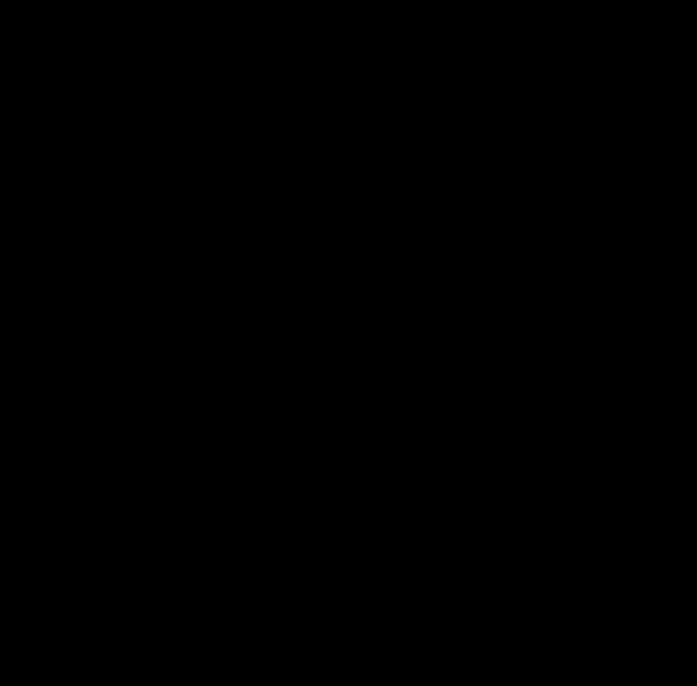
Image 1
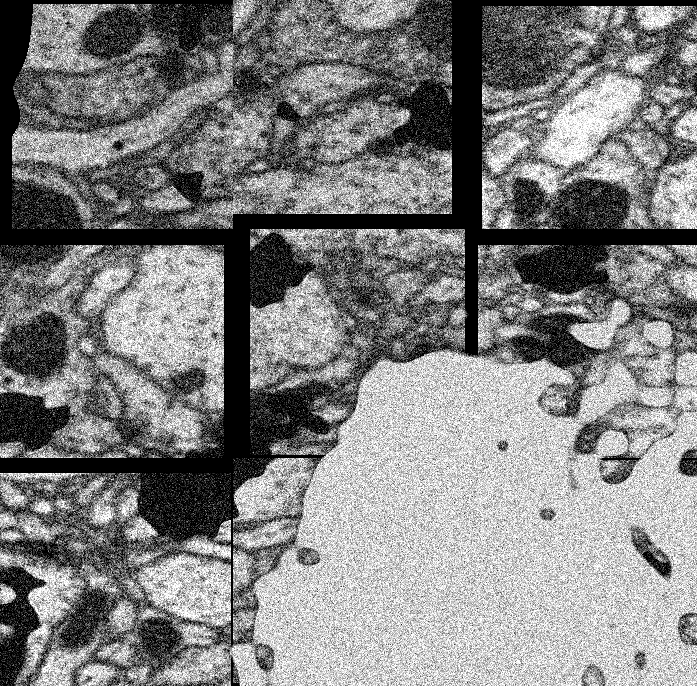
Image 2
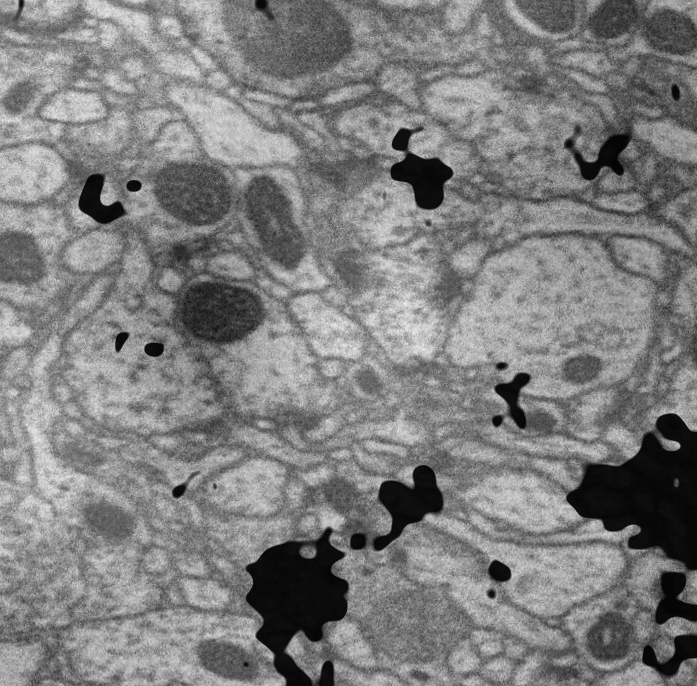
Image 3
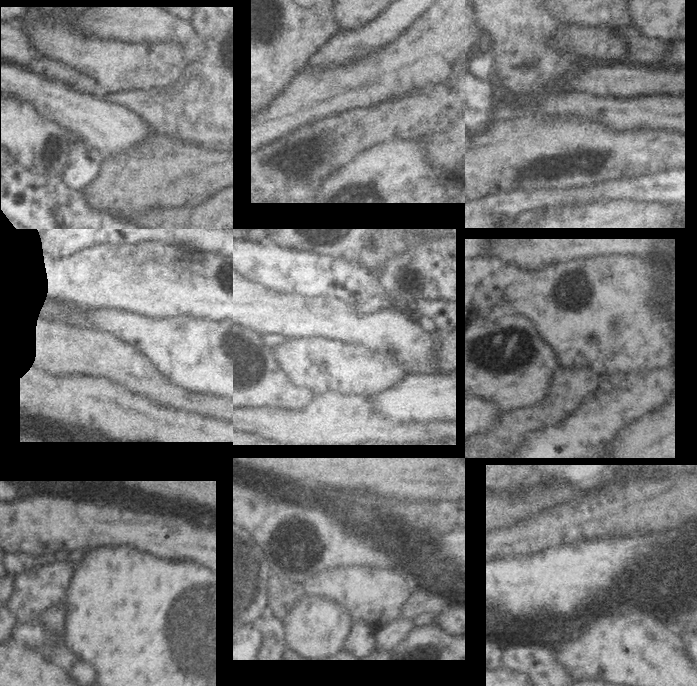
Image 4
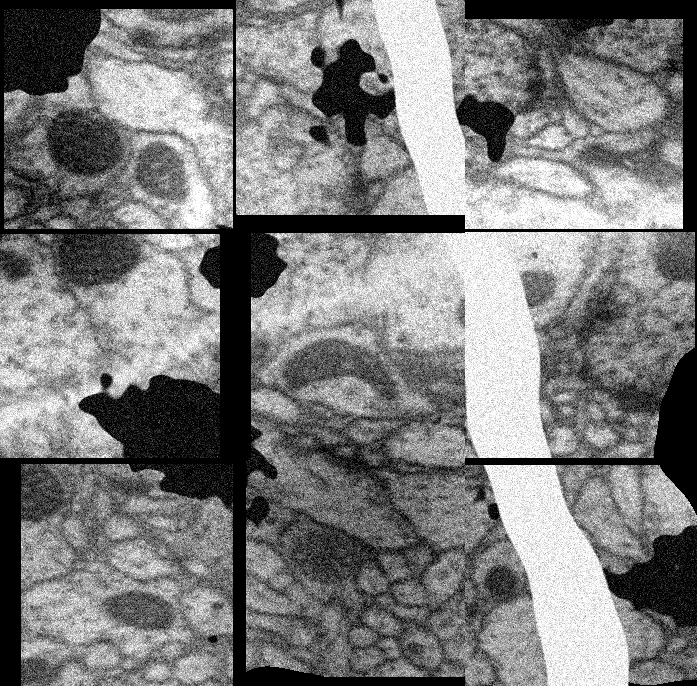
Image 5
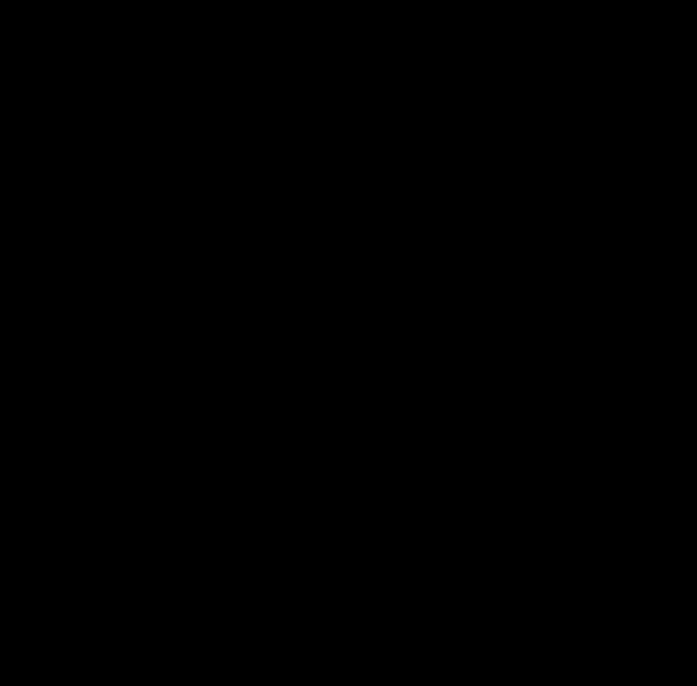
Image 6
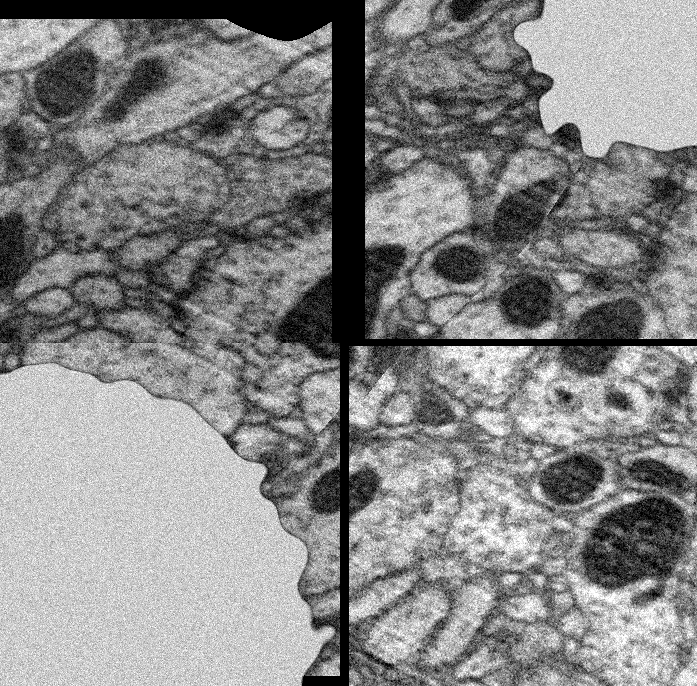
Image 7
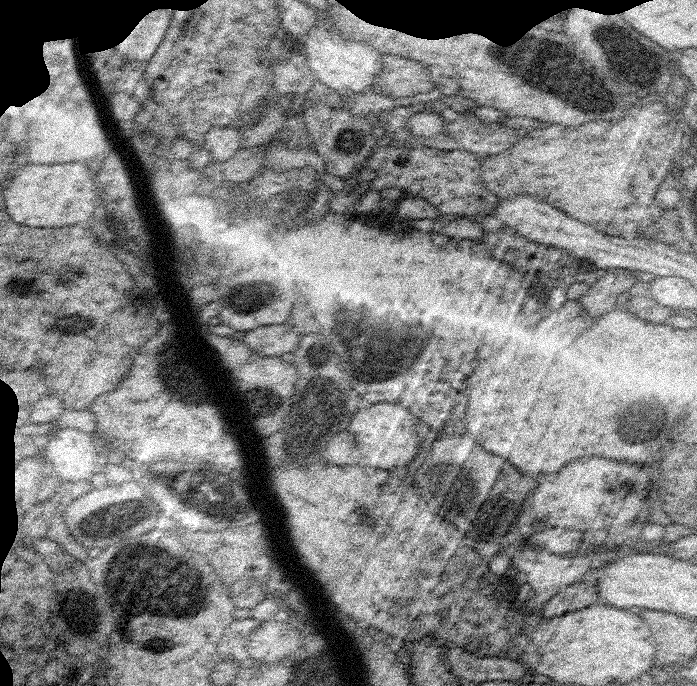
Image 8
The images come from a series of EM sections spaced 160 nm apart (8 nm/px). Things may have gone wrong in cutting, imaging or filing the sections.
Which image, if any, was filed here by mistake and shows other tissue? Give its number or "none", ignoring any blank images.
4

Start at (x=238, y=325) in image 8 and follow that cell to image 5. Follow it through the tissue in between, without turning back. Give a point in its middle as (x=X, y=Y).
(x=164, y=173)

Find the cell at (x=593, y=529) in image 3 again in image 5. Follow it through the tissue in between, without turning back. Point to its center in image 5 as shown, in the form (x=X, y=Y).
(x=561, y=440)

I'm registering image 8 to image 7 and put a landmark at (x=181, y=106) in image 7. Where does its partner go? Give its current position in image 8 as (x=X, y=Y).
(x=527, y=96)

